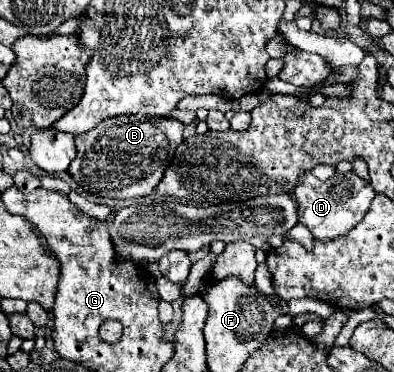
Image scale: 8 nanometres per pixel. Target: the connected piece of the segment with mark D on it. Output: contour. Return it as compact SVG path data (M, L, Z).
M353 170L347 174L335 172L329 180L319 180L311 172L303 172L297 180L297 186L293 190L295 200L299 204L299 222L305 224L315 238L319 240L331 240L339 234L347 234L351 226L363 220L365 210L369 208L373 200L373 186L369 180L363 180Z

